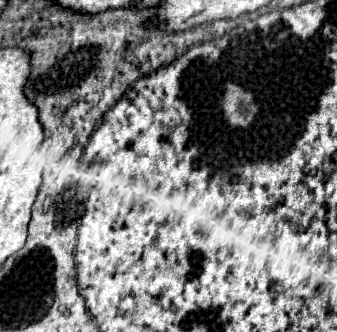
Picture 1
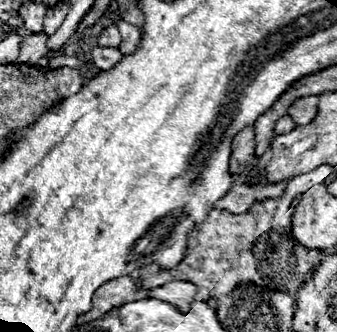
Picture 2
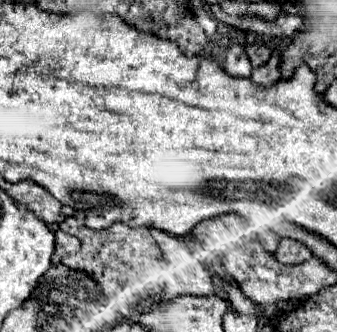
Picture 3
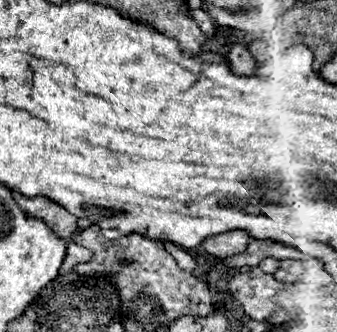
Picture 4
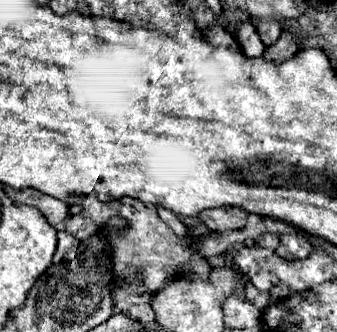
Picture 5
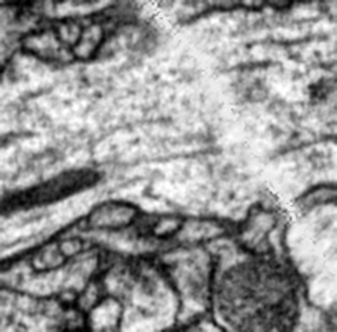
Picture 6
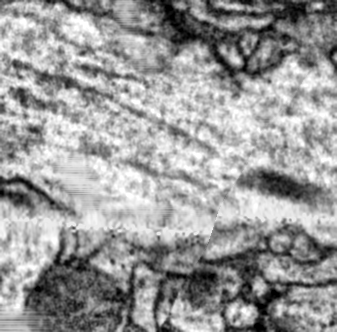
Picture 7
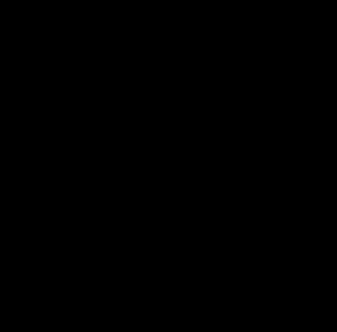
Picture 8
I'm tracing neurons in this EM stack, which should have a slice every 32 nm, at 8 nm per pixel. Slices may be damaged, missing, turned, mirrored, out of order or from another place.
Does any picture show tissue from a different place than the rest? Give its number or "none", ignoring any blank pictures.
1

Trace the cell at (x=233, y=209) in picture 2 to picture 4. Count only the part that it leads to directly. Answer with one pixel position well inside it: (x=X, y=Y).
(x=186, y=262)

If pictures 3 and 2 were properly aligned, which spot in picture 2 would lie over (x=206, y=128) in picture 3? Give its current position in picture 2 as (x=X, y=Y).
(x=140, y=113)

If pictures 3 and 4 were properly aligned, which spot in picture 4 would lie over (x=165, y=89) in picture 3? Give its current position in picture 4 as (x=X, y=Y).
(x=166, y=92)

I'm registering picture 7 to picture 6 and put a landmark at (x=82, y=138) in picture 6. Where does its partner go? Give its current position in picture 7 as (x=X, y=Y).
(x=238, y=153)

